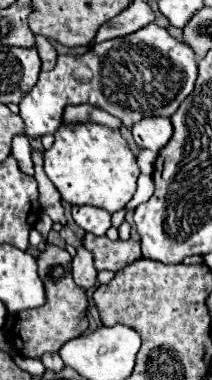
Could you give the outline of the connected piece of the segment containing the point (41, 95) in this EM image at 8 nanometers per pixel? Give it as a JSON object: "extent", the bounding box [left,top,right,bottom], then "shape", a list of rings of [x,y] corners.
{"extent":[20,23,196,137],"shape":[[[150,23],[148,27],[138,29],[128,37],[96,43],[82,57],[72,59],[70,55],[60,55],[56,67],[50,71],[42,71],[38,77],[38,85],[34,85],[34,89],[20,101],[20,117],[24,121],[24,133],[26,137],[42,137],[54,133],[62,125],[64,107],[80,105],[80,103],[100,107],[110,115],[118,117],[124,127],[132,129],[132,125],[142,117],[170,117],[178,109],[178,105],[192,93],[194,81],[196,81],[194,51],[186,43],[174,39],[164,27]]]}

